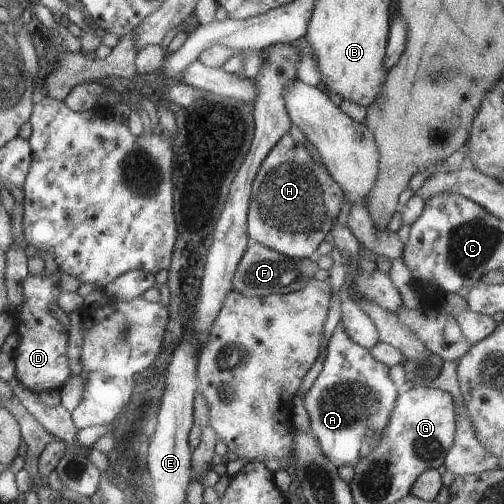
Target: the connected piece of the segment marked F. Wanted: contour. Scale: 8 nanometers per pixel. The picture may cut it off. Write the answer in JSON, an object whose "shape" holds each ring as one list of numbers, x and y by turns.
{"shape":[[250,242,233,276,232,291,245,297,267,297,286,294,304,288,309,278,316,278,319,266,311,259,298,260,269,249,262,243]]}

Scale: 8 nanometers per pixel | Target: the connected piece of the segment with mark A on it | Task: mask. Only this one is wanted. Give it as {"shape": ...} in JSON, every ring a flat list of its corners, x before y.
{"shape":[[341,322,327,344,327,357,320,376,314,381,312,388,303,398,305,408,311,420,311,433,319,442,322,454,336,468,352,465,376,448,385,435,391,412,400,394,396,384,390,379,389,366,377,361,367,348,356,344,344,331]]}

